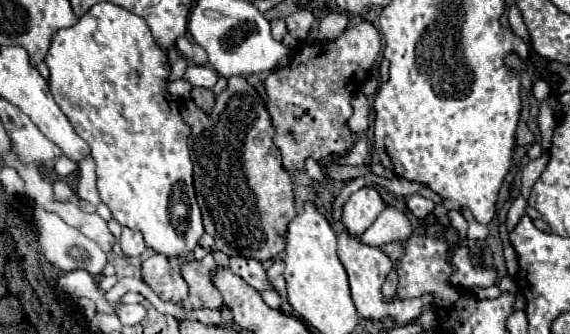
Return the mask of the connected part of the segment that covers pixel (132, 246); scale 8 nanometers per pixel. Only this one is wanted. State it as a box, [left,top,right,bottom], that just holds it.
[120,228,146,258]

